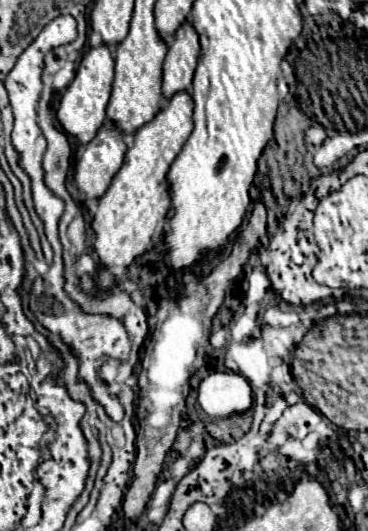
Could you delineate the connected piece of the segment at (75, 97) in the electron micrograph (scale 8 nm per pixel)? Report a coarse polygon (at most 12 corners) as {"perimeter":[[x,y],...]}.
{"perimeter":[[107,45],[85,53],[57,121],[77,145],[105,123],[113,83]]}

